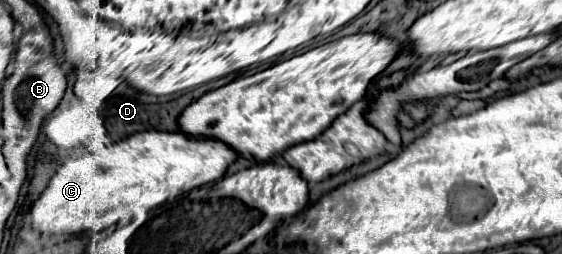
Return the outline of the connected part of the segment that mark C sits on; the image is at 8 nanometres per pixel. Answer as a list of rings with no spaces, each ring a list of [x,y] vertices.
[[[143,130],[127,136],[125,140],[115,142],[103,154],[85,154],[75,160],[65,160],[55,176],[51,178],[49,186],[43,192],[43,200],[39,198],[31,208],[31,224],[35,230],[45,234],[75,234],[83,230],[101,232],[109,226],[121,224],[133,218],[139,210],[151,210],[161,204],[174,202],[177,196],[205,186],[209,182],[217,182],[225,176],[227,168],[239,156],[231,146],[221,140],[185,134],[185,132],[165,132],[165,130]]]

